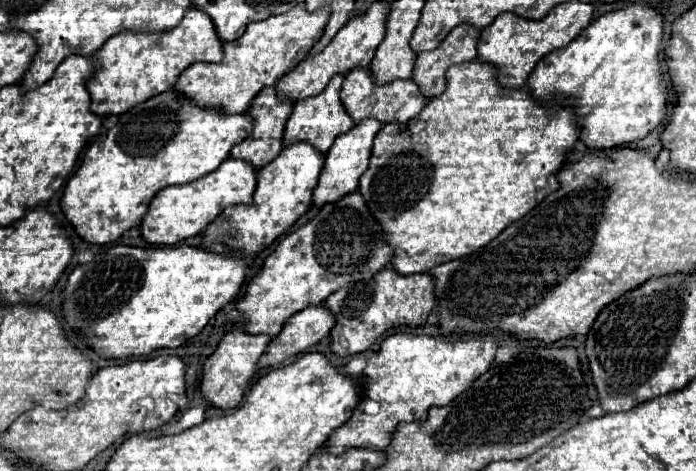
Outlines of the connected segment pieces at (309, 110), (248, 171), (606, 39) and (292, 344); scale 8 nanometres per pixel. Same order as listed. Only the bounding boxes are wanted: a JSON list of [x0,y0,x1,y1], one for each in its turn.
[[284,74,354,152],[142,158,256,244],[528,4,670,148],[258,304,334,366]]

